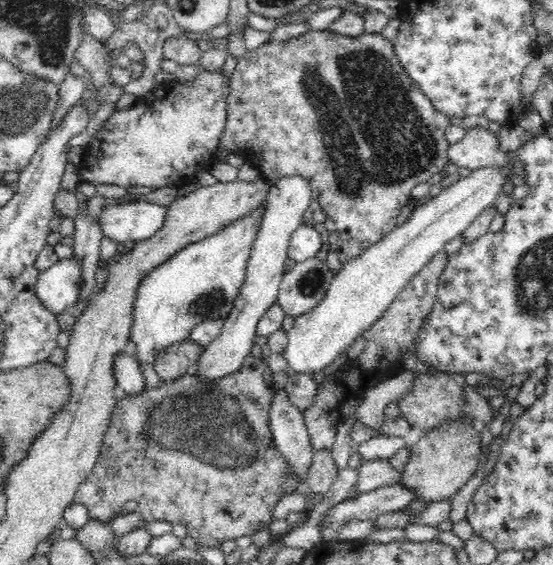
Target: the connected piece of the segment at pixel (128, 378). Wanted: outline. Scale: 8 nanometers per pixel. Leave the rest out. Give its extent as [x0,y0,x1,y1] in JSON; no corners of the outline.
[113,350,145,396]

